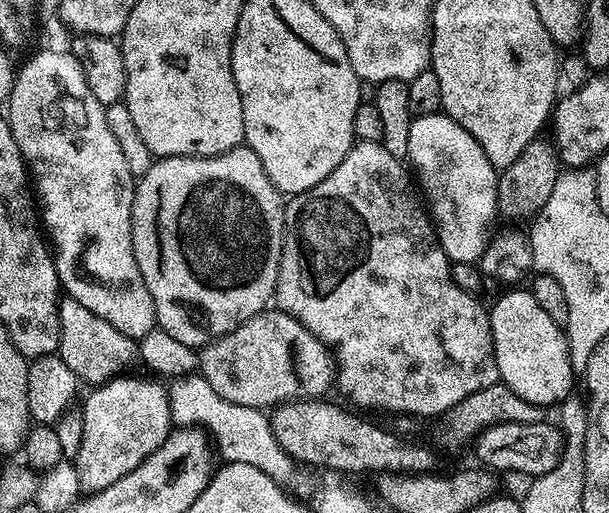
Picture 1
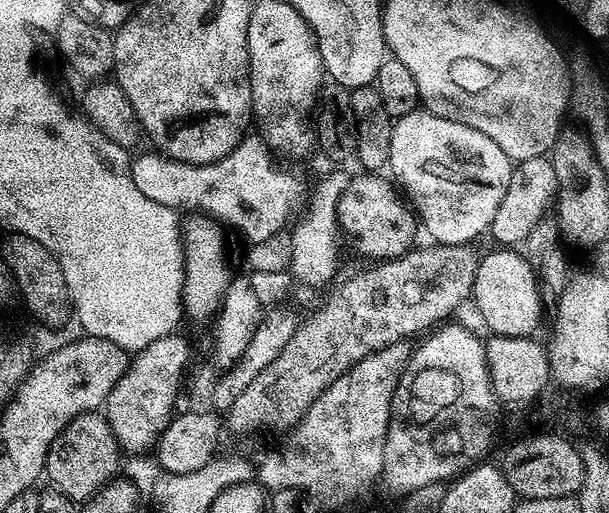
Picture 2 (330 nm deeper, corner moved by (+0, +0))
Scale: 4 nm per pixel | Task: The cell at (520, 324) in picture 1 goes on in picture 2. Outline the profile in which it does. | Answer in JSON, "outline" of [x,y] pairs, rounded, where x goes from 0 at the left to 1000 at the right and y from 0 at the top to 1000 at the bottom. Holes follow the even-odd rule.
{"outline":[[[814,487],[793,501],[777,554],[775,577],[791,622],[801,630],[801,647],[818,655],[865,655],[887,632],[890,561],[880,556],[874,515],[847,487]]]}

